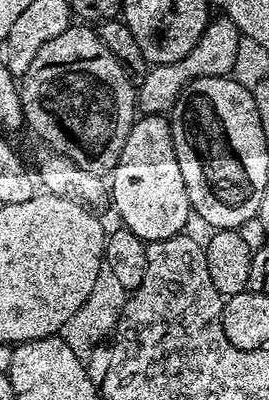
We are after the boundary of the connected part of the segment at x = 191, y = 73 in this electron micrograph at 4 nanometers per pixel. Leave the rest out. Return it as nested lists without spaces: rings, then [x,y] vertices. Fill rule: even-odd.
[[[214,17],[207,24],[203,36],[199,36],[195,48],[191,52],[187,52],[187,56],[183,56],[183,60],[171,62],[167,66],[153,64],[146,69],[144,78],[140,79],[135,90],[137,95],[136,109],[142,115],[168,115],[173,109],[177,95],[191,80],[224,78],[232,75],[234,73],[233,65],[236,64],[237,57],[241,54],[241,42],[243,43],[243,35],[230,18]]]

